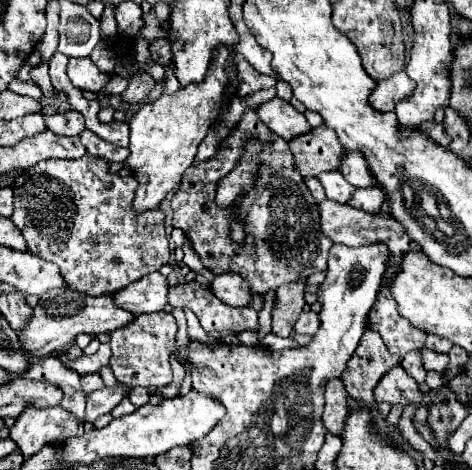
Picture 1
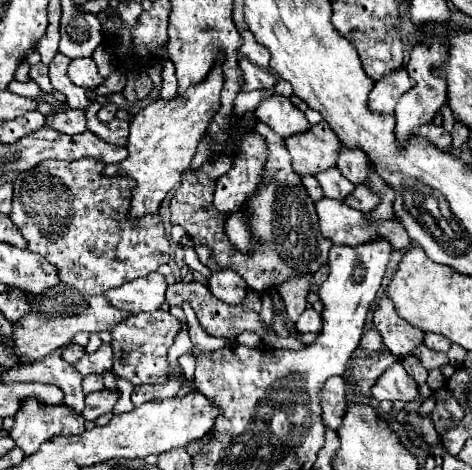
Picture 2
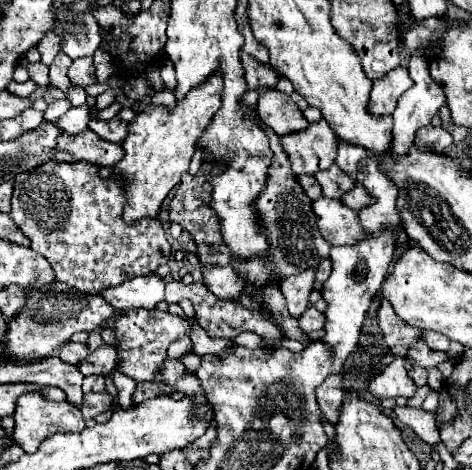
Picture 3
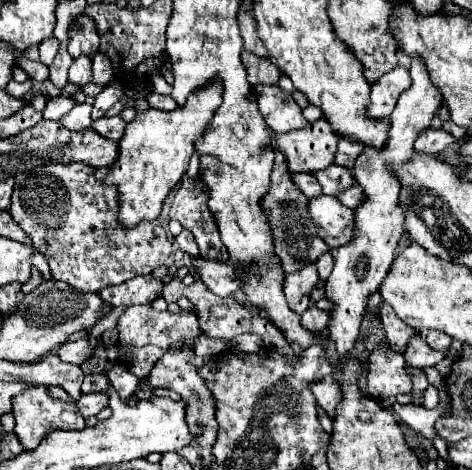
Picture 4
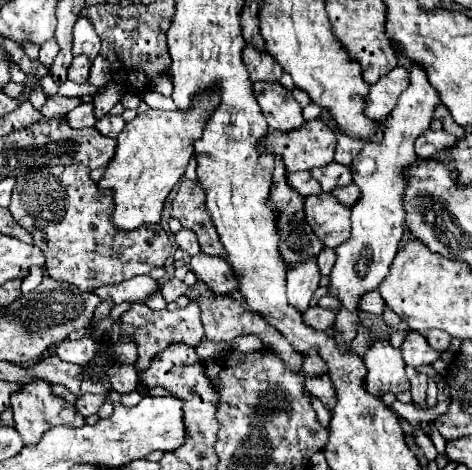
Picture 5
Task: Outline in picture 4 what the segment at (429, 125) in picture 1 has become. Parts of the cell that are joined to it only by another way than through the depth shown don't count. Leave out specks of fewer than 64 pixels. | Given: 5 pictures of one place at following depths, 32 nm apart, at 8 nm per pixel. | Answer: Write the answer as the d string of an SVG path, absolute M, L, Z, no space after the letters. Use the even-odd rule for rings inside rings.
M426 128L420 132L420 136L414 142L414 150L422 152L422 154L438 154L442 152L446 146L450 146L454 142L452 134L448 134L446 130L434 130L434 128Z

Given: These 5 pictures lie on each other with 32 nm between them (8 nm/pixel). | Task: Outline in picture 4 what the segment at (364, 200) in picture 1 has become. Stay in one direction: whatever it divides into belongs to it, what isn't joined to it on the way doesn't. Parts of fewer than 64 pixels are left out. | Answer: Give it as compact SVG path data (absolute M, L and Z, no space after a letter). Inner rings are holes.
M354 184L352 188L348 188L348 190L344 190L344 192L340 192L340 198L338 198L344 206L348 206L348 208L358 208L360 204L362 204L362 200L364 200L364 192L362 192L362 188L360 188L360 184Z

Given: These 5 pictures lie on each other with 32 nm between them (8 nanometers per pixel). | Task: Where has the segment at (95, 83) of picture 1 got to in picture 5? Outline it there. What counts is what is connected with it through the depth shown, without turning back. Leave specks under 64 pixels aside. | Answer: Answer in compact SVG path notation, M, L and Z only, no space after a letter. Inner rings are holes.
M82 54L82 56L76 56L68 68L68 80L72 82L78 82L78 84L84 84L88 82L88 76L90 76L90 66L92 62Z

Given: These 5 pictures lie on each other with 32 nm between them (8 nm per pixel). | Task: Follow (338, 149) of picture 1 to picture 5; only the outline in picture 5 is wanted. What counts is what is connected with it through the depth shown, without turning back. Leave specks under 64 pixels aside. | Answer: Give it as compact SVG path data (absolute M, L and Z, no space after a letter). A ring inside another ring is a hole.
M316 118L290 132L270 132L264 146L282 156L288 172L300 172L324 168L334 160L336 134L326 122Z

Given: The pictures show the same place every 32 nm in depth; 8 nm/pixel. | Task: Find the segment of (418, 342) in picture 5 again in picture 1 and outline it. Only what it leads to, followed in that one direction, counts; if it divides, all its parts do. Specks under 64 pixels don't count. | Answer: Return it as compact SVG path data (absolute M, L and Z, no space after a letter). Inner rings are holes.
M422 348L422 360L424 360L424 368L430 372L438 372L438 374L444 374L446 372L446 366L448 366L448 356L446 354L438 354L438 352L432 352L428 348Z

